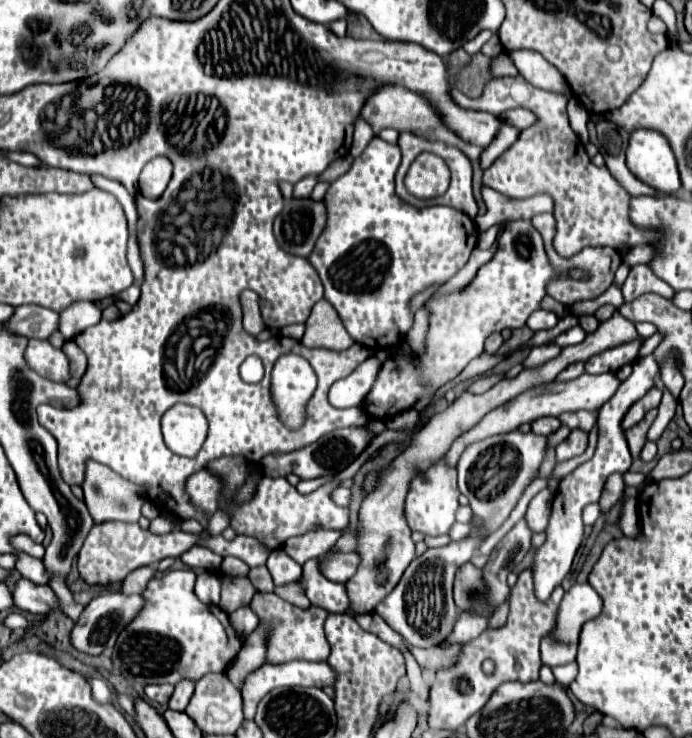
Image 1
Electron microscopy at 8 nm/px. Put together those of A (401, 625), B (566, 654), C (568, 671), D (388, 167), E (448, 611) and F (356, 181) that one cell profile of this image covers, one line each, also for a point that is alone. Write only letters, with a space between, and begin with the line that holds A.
A E
B
C
D F

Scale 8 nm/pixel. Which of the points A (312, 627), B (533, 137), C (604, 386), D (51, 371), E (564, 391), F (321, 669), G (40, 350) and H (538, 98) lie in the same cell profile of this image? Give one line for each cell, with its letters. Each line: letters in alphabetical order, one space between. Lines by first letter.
A
B H
C E
D G
F

